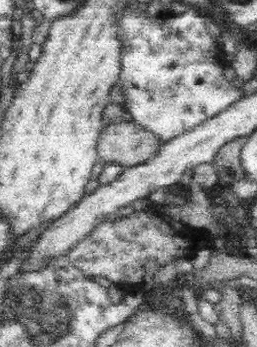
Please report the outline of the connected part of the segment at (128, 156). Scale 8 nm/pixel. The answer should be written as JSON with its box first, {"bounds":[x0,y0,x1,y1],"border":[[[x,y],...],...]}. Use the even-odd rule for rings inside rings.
{"bounds":[96,120,161,166],"border":[[[124,120],[102,124],[97,132],[96,143],[99,159],[122,166],[141,163],[161,145],[141,126]]]}

